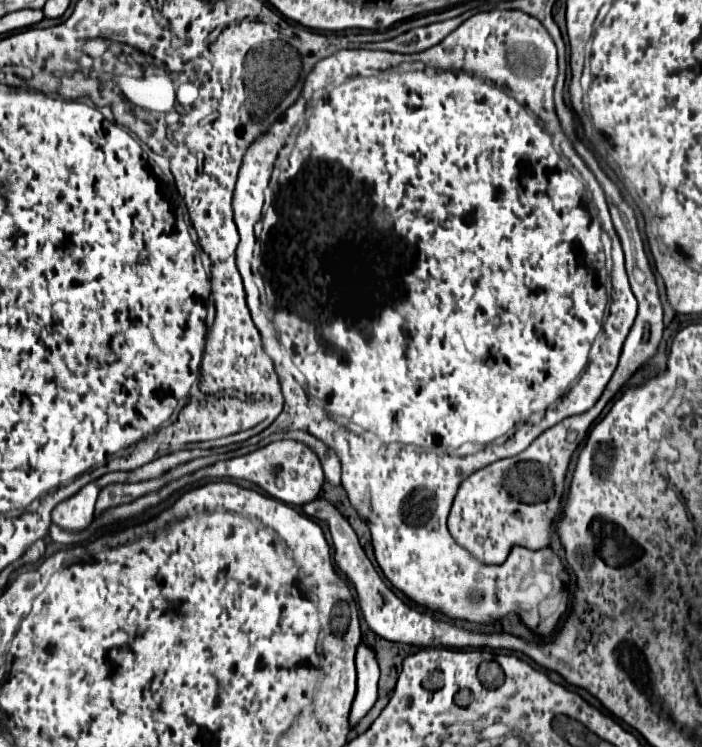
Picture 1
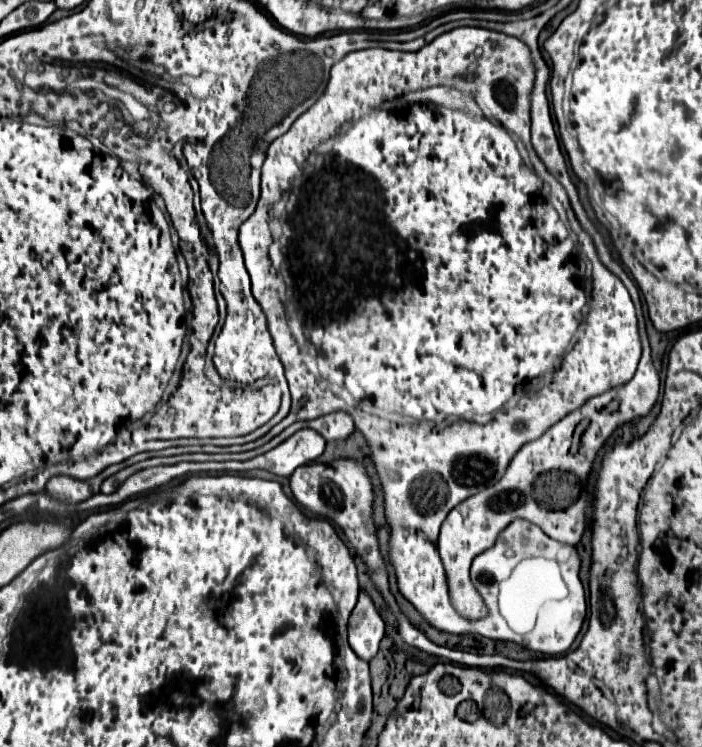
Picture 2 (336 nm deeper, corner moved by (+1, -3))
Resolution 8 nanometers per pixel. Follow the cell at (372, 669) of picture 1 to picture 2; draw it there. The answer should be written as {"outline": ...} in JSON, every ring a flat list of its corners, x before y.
{"outline":[[359,592,357,606,351,612,349,618,349,644,355,650,355,654,363,660,371,660,377,650,379,642,383,638,385,624,381,620,379,610,375,608,371,596,367,592]]}

